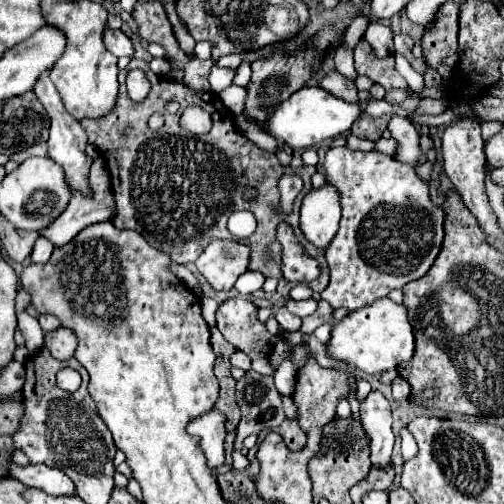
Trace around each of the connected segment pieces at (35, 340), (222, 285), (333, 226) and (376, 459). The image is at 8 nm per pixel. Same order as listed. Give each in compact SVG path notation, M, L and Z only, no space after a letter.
M18 313L18 329L26 339L26 347L30 355L36 355L44 347L44 331L40 329L38 319L30 317L28 313Z
M214 239L204 253L196 259L198 273L212 285L216 291L230 291L248 267L250 249L238 241Z
M324 185L322 189L312 189L302 201L300 229L316 249L326 249L338 231L342 211L338 199L332 185Z
M372 391L366 401L360 405L360 417L362 417L362 427L366 435L370 437L370 459L374 467L388 467L390 465L390 455L392 455L392 445L394 445L394 433L392 433L392 411L388 399Z

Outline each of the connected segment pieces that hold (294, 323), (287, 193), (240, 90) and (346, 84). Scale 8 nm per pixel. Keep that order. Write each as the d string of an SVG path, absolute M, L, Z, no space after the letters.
M280 307L274 317L278 319L278 323L284 331L298 331L302 325L302 319L297 315L292 315L286 307Z
M283 175L278 183L278 188L280 188L280 205L276 207L276 213L290 213L292 211L292 206L295 198L300 193L303 188L302 179L296 175Z
M230 85L226 89L222 89L220 99L224 101L224 105L234 113L234 115L242 115L244 113L244 101L246 101L246 89L244 87L236 87Z
M332 71L324 79L320 79L320 85L336 97L344 97L344 101L358 101L358 89L356 89L354 81L346 79L338 71Z

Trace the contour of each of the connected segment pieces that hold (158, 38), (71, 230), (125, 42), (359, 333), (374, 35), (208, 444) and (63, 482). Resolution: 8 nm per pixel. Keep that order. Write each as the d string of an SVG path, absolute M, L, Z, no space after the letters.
M150 1L148 5L136 3L132 17L138 23L138 31L144 41L160 43L168 51L168 55L176 61L176 65L188 63L188 55L178 47L170 21L166 19L166 13L164 13L164 5L160 5L160 1L158 3Z
M100 157L94 159L88 179L92 181L92 191L94 191L92 199L80 197L80 193L72 195L72 199L70 199L68 207L64 209L64 213L62 213L60 217L56 217L56 221L52 221L52 225L48 225L46 229L40 231L40 235L46 237L54 247L62 247L62 245L70 243L70 241L72 241L82 229L86 229L88 225L94 225L94 223L100 223L100 221L110 221L110 219L114 217L114 211L116 211L114 207L116 207L116 203L112 201L110 177L108 177L108 169L106 169L106 165L104 165L104 159L100 159Z
M106 29L106 33L104 33L104 45L116 57L130 57L132 59L132 55L134 55L132 41L120 29L118 31Z
M388 297L374 301L364 309L348 313L340 323L334 323L326 351L332 359L364 373L384 373L388 369L396 369L400 363L410 361L414 353L414 333L406 317L408 311L404 305L398 305Z
M372 23L372 27L368 27L368 31L364 33L364 39L370 43L372 51L376 57L384 59L388 55L394 53L394 43L392 43L392 31L386 25L380 23Z
M210 409L194 417L186 431L200 439L200 451L204 453L208 467L220 467L224 463L224 437L226 437L226 415L222 411Z
M8 463L8 477L18 479L28 487L46 491L48 495L76 495L76 487L66 473L60 469L50 469L46 465L16 465Z

